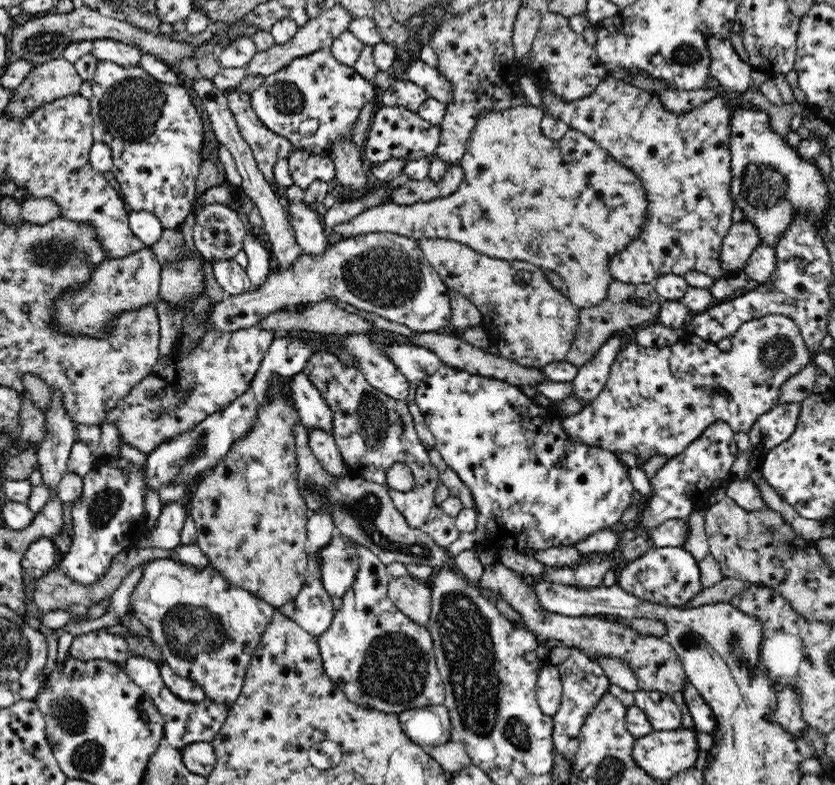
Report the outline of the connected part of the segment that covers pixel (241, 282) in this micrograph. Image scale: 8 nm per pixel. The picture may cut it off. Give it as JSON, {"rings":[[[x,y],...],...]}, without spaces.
{"rings":[[[234,259],[214,261],[213,271],[227,296],[238,296],[253,291],[247,269],[242,268]]]}

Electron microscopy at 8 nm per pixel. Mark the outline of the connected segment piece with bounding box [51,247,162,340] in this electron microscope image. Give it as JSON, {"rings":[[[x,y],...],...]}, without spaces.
{"rings":[[[149,247],[126,258],[100,261],[80,286],[60,291],[51,298],[51,324],[57,334],[102,340],[112,336],[112,322],[118,314],[155,306],[159,300],[162,270]]]}

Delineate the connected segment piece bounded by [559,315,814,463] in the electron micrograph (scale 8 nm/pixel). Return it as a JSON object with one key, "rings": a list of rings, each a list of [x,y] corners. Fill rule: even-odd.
{"rings":[[[766,315],[762,318],[750,320],[740,326],[738,332],[734,334],[734,338],[732,338],[731,341],[731,349],[726,352],[720,351],[717,343],[706,341],[687,330],[680,340],[670,346],[663,346],[662,348],[643,347],[638,343],[630,341],[622,348],[618,349],[618,354],[616,354],[616,358],[614,358],[614,362],[612,362],[612,366],[610,367],[607,383],[602,389],[602,392],[598,395],[598,398],[596,398],[590,406],[584,407],[576,414],[562,417],[559,420],[559,425],[562,427],[567,438],[577,440],[588,446],[610,450],[614,454],[618,454],[618,452],[631,454],[637,459],[640,459],[643,463],[647,463],[652,456],[665,456],[667,459],[678,456],[678,454],[684,452],[685,448],[693,440],[696,440],[700,436],[701,432],[704,432],[708,424],[712,424],[715,420],[724,420],[724,422],[732,427],[735,433],[747,433],[748,429],[755,423],[755,420],[761,414],[768,412],[768,409],[771,409],[772,406],[779,404],[778,391],[782,382],[788,377],[791,377],[794,373],[797,373],[801,368],[810,365],[813,362],[814,354],[806,350],[798,325],[794,320],[784,315]]]}

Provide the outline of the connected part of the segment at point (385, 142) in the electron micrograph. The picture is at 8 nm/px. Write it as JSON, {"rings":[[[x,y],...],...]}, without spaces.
{"rings":[[[378,106],[372,116],[367,144],[362,157],[367,165],[384,163],[390,160],[412,161],[429,158],[440,144],[440,128],[430,125],[418,113],[398,107]]]}

